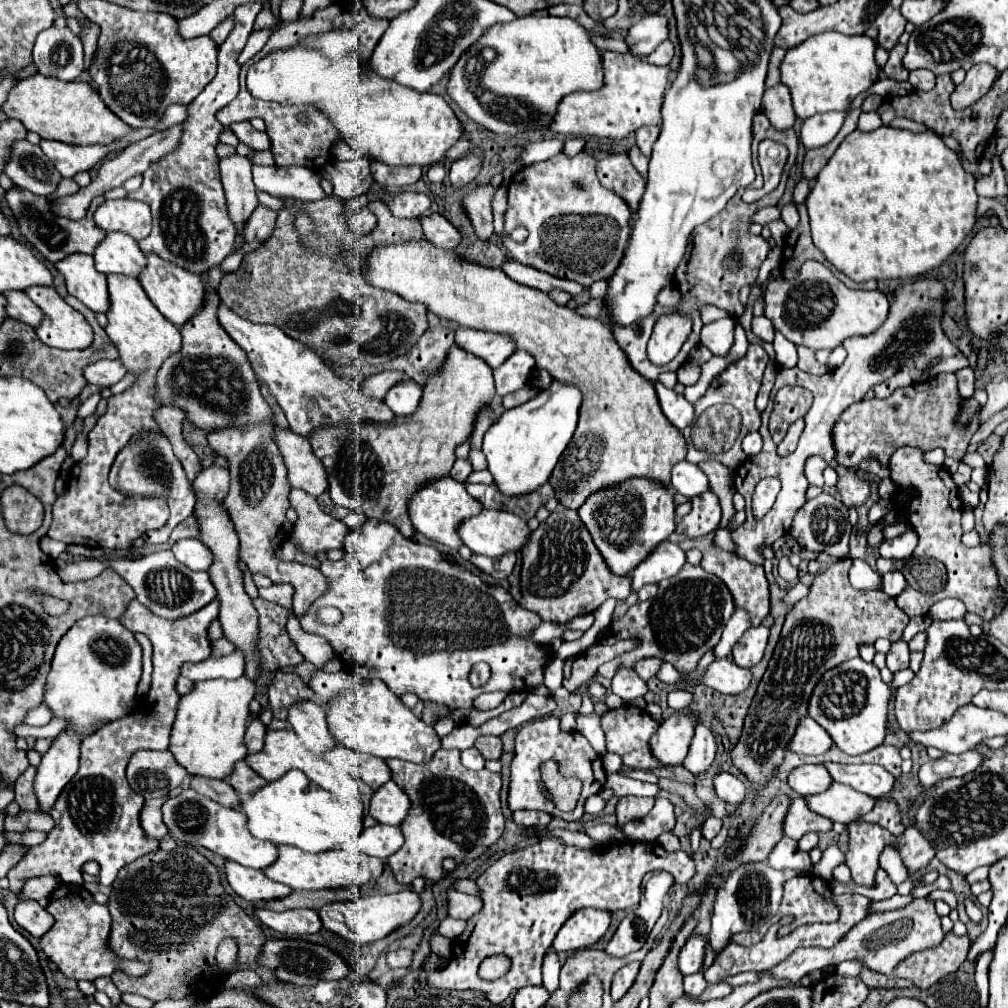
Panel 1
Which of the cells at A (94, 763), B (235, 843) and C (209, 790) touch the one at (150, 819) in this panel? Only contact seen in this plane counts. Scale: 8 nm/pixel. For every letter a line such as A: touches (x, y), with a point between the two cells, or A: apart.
A: touches (141, 825)
B: touches (162, 818)
C: apart

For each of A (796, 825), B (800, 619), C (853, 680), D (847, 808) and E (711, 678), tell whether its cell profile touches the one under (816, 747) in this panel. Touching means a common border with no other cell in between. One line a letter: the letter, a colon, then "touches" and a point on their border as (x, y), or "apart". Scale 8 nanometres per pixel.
A: apart
B: touches (795, 730)
C: touches (822, 727)
D: apart
E: apart

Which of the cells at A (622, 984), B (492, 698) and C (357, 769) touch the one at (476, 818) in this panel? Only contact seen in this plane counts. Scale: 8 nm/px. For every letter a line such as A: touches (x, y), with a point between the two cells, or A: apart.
A: apart
B: apart
C: touches (390, 770)

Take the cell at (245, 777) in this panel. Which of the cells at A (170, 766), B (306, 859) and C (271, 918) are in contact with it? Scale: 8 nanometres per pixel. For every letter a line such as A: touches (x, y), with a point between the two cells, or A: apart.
A: apart
B: apart
C: apart

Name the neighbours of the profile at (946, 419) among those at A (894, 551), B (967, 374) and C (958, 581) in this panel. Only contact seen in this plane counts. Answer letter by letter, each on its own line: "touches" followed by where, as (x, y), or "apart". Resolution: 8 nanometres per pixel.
A: apart
B: touches (957, 386)
C: touches (904, 446)

